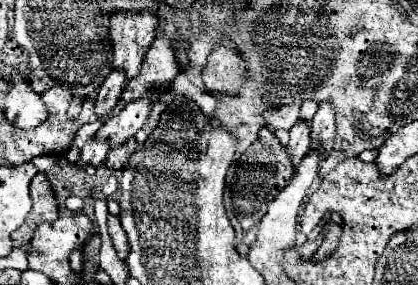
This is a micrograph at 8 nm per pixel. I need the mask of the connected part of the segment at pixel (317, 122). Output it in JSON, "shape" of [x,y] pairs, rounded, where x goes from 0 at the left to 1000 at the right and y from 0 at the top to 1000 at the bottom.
{"shape":[[[773,358],[744,421],[744,512],[754,498],[773,498],[773,554],[778,561],[797,519],[797,484],[801,484],[801,393],[787,372],[787,358]]]}

